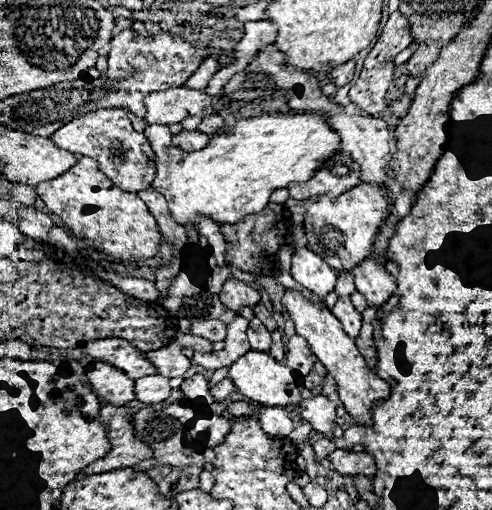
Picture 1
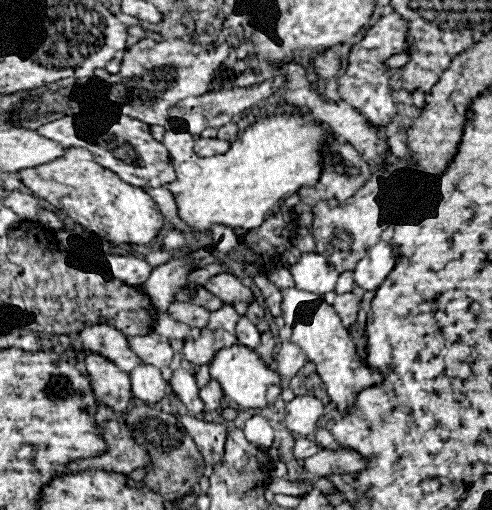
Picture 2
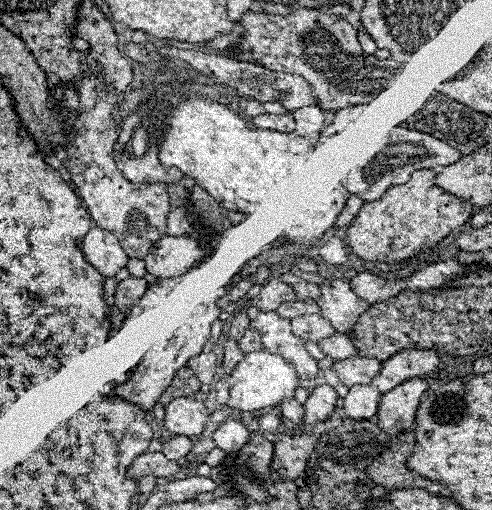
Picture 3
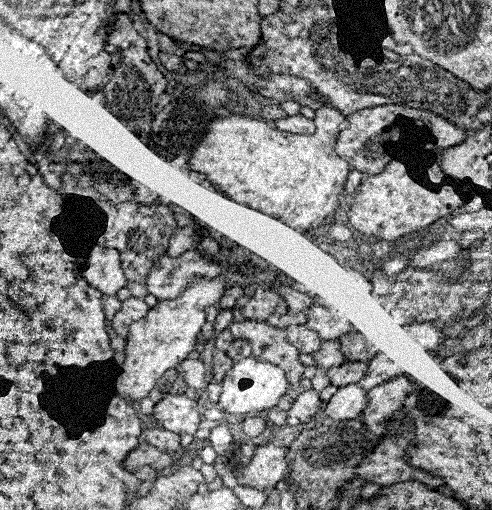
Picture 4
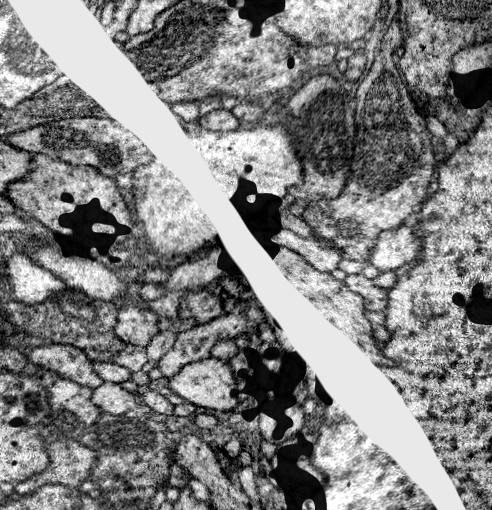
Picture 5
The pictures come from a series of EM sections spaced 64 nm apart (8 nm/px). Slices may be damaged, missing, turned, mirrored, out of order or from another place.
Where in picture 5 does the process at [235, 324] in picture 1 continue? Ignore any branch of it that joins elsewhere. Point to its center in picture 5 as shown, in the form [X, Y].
[193, 345]

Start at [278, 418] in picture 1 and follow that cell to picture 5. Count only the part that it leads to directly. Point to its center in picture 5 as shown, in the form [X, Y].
[235, 446]

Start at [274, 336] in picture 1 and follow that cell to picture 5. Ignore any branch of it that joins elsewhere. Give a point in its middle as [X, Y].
[241, 362]

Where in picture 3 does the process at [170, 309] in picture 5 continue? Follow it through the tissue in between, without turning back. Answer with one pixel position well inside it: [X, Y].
[304, 289]

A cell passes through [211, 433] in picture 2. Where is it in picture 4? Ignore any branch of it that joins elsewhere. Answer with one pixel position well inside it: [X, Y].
[269, 464]

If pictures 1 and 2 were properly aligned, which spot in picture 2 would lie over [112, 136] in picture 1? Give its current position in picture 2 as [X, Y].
[119, 136]

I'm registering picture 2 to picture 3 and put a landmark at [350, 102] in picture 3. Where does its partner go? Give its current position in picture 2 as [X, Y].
[135, 118]

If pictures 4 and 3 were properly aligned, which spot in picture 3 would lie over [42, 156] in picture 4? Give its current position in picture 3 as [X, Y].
[40, 127]

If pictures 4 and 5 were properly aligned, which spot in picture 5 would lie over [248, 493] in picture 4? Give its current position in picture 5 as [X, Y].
[212, 487]

